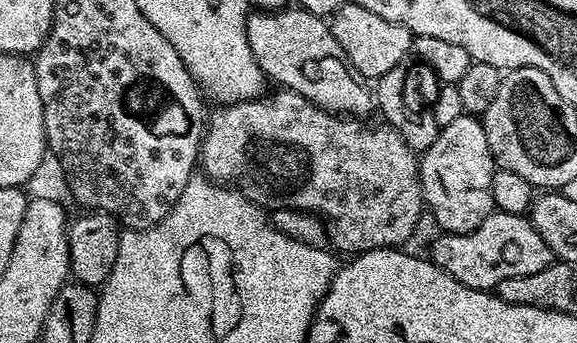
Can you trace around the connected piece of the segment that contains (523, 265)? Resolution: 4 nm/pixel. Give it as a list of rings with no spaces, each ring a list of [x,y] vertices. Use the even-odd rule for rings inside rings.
[[[493,210],[486,221],[470,233],[437,236],[430,252],[432,262],[462,285],[479,291],[492,291],[498,281],[506,281],[506,277],[526,277],[526,273],[538,273],[538,269],[546,269],[554,262],[546,241],[542,241],[538,229],[534,229],[531,218],[524,215]]]

